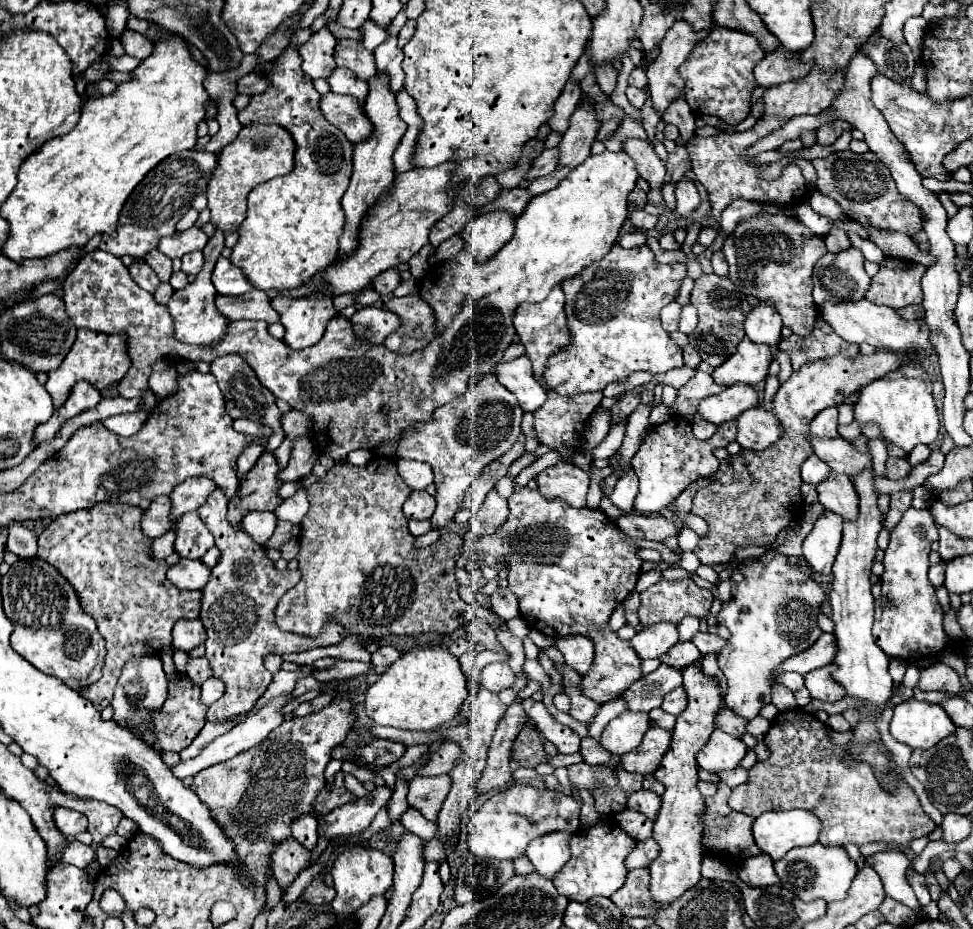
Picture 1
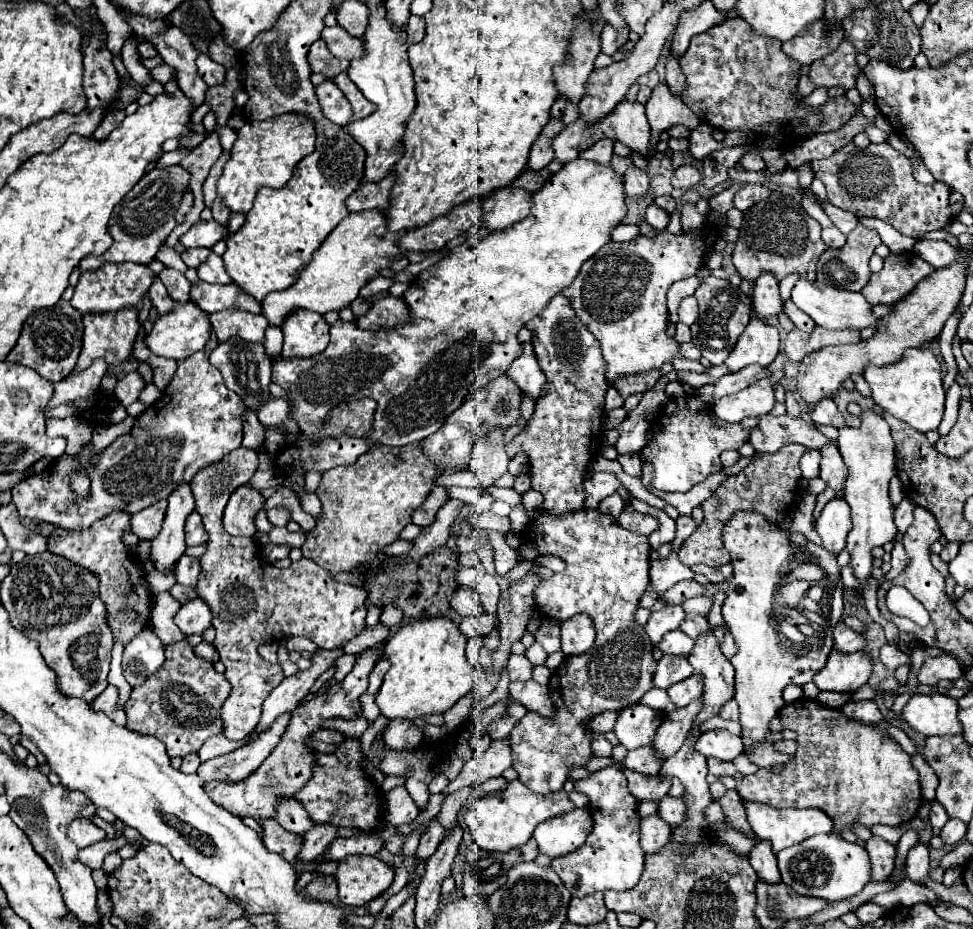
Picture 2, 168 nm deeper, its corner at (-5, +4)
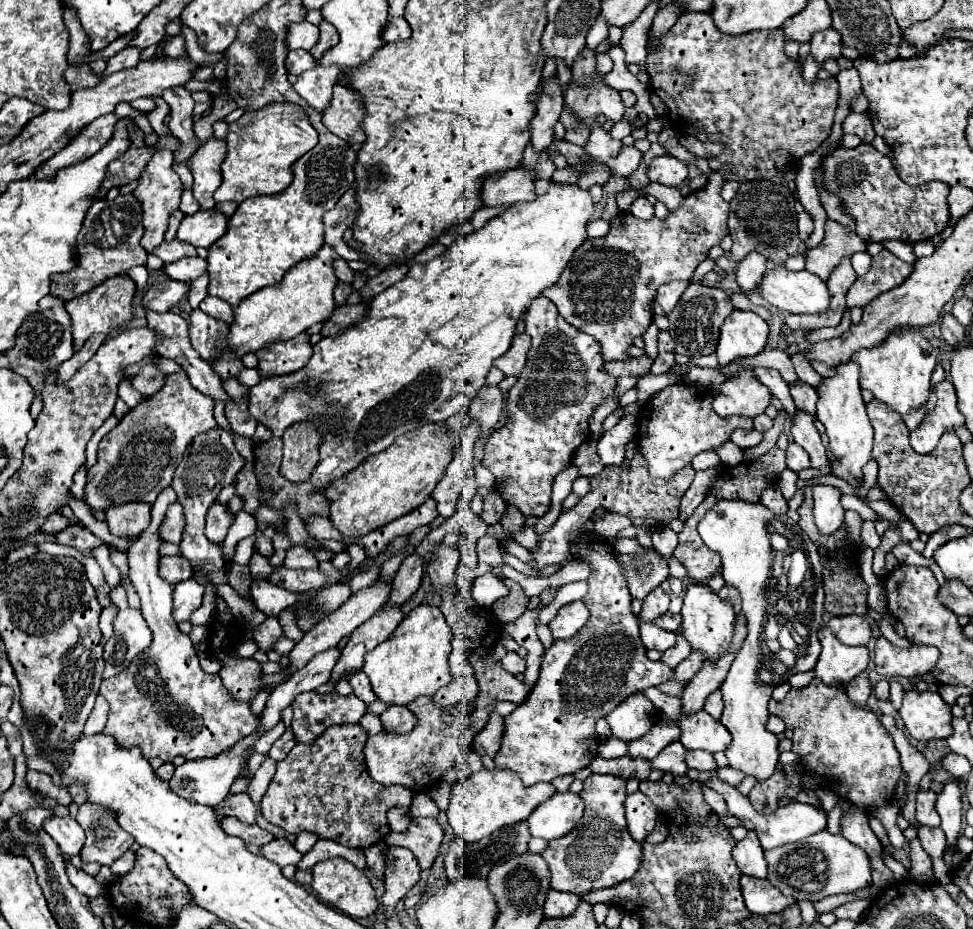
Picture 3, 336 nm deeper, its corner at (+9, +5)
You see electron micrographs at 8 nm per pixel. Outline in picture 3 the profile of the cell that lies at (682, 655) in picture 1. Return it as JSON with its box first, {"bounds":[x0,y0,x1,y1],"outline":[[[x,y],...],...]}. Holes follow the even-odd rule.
{"bounds":[641,623,675,651],"outline":[[[641,623],[641,641],[647,649],[657,649],[657,651],[667,651],[669,647],[675,645],[675,633],[665,631],[653,623]]]}

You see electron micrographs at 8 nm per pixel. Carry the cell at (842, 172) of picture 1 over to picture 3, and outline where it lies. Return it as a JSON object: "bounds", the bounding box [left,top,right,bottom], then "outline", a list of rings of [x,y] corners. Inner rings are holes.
{"bounds":[823,143,950,243],"outline":[[[861,143],[855,149],[839,147],[829,157],[823,159],[825,169],[825,189],[837,193],[843,199],[843,207],[855,217],[857,221],[857,235],[867,243],[881,243],[887,239],[901,239],[905,243],[917,243],[917,241],[929,241],[931,237],[939,235],[947,227],[950,219],[947,196],[950,186],[941,185],[941,181],[931,181],[925,185],[905,185],[891,163],[889,157],[881,155],[873,145]]]}

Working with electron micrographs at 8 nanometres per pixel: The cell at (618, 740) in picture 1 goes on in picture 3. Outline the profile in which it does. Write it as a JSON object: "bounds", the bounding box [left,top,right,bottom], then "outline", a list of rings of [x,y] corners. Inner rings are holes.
{"bounds":[605,693,657,741],"outline":[[[633,693],[605,719],[613,731],[613,737],[633,741],[643,737],[653,727],[657,721],[657,709],[643,693]]]}

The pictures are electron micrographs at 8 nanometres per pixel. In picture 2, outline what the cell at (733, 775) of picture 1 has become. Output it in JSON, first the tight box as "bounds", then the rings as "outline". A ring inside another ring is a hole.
{"bounds":[709,758,737,776],"outline":[[[709,758],[709,774],[715,774],[715,776],[735,776],[737,774],[737,768],[733,762],[719,762],[715,758]]]}

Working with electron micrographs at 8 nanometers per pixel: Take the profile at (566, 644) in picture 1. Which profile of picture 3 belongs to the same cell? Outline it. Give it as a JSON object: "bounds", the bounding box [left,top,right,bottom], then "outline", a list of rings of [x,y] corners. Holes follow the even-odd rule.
{"bounds":[549,601,589,639],"outline":[[[571,601],[563,605],[553,621],[549,623],[551,633],[555,639],[571,639],[585,623],[587,623],[589,611],[585,609],[583,601]]]}

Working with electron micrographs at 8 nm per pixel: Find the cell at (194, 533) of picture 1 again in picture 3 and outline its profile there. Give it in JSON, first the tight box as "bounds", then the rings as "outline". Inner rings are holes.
{"bounds":[161,503,185,543],"outline":[[[173,503],[167,513],[165,519],[161,523],[161,539],[169,541],[169,543],[179,543],[181,541],[181,533],[185,527],[185,517],[183,517],[183,509],[179,503]]]}

